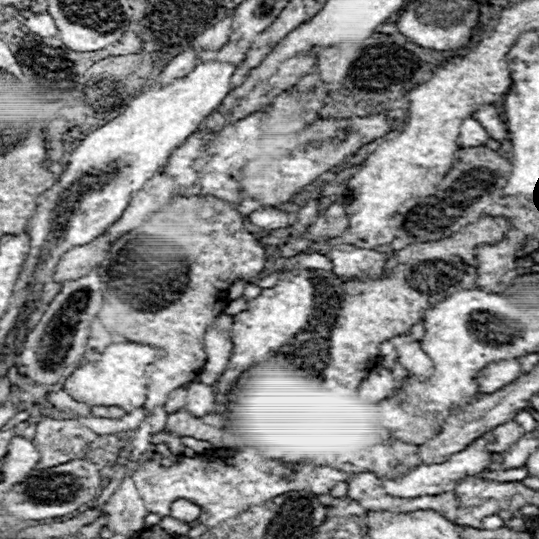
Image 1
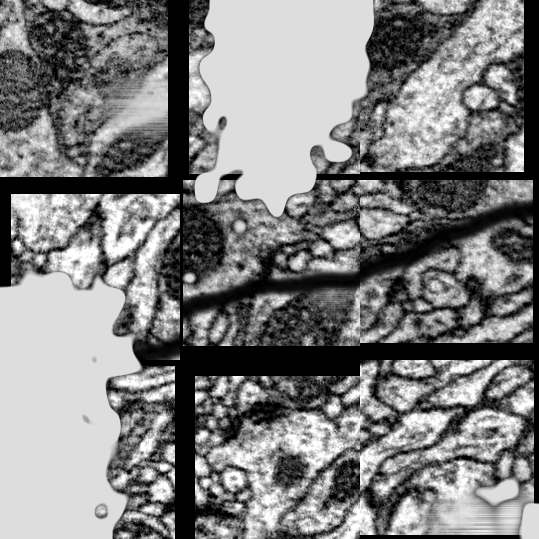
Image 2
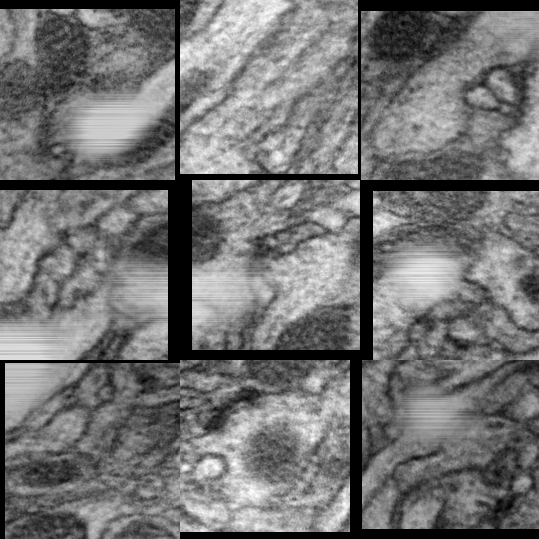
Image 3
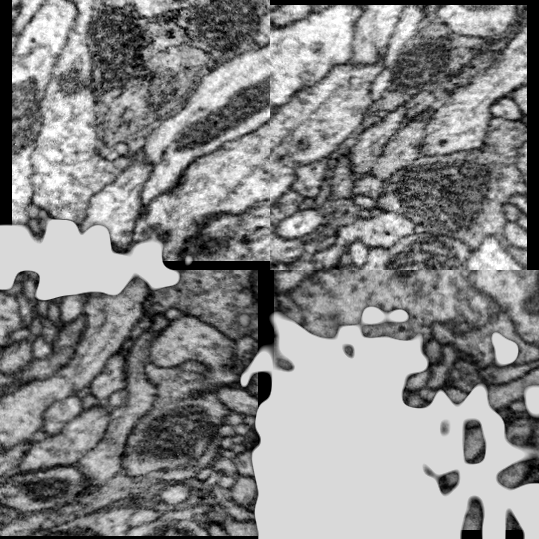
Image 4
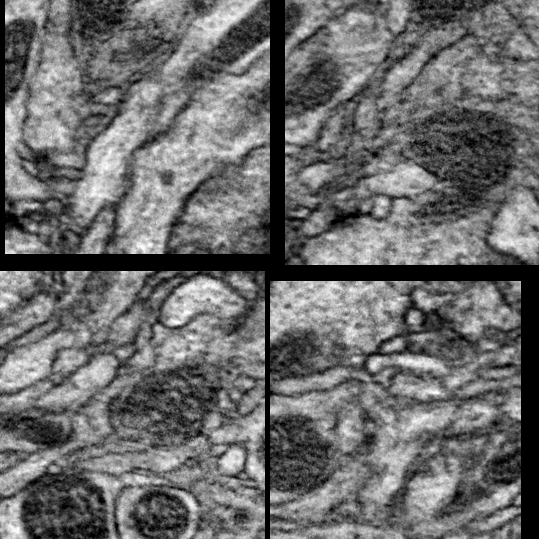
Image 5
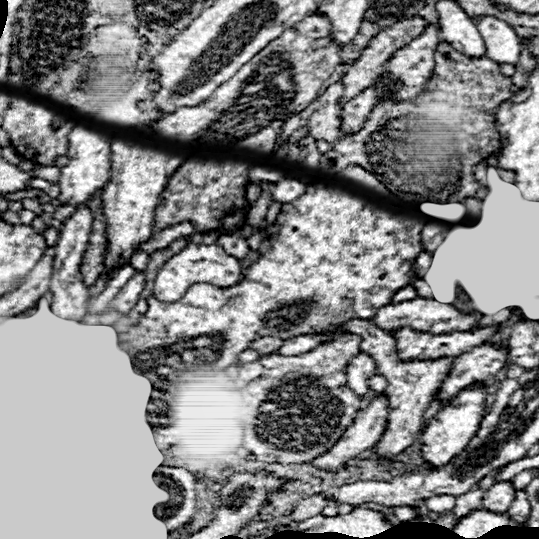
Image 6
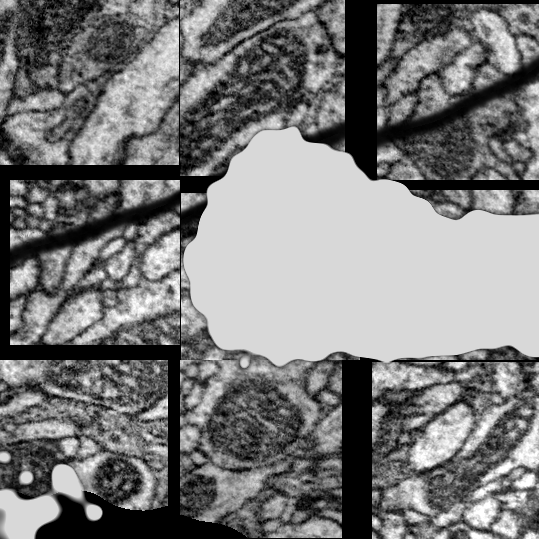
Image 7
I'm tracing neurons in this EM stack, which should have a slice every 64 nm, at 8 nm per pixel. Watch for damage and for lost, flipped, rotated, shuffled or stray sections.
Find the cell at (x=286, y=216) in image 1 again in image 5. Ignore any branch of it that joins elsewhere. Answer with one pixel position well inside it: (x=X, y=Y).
(x=314, y=178)

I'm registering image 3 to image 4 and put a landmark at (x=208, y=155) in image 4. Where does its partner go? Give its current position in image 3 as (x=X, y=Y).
(x=156, y=161)

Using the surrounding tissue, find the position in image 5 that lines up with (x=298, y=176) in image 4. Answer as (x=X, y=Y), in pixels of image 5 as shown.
(x=322, y=121)

